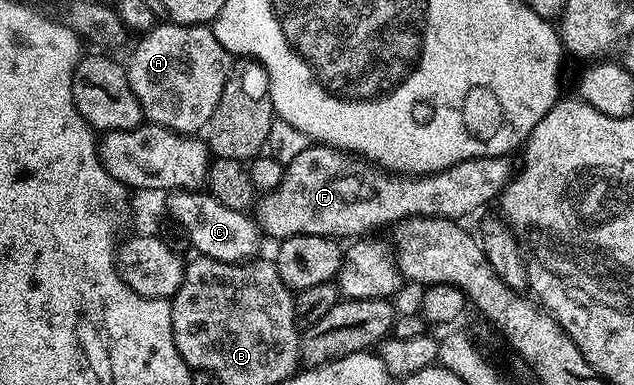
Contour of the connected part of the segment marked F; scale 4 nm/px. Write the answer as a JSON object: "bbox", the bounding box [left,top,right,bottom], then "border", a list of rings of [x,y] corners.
{"bbox":[252,143,516,241],"border":[[[320,143],[309,145],[296,155],[292,161],[283,166],[282,176],[277,187],[263,194],[254,205],[252,216],[259,230],[274,241],[295,237],[297,234],[316,234],[321,237],[335,239],[352,239],[363,236],[366,231],[384,225],[393,225],[402,218],[449,217],[451,220],[462,217],[478,210],[492,199],[497,200],[503,190],[513,180],[516,165],[513,158],[504,156],[484,156],[474,160],[462,160],[442,172],[429,173],[422,177],[407,177],[388,174],[377,168],[365,165],[363,162],[349,157],[341,150],[324,146]]]}

